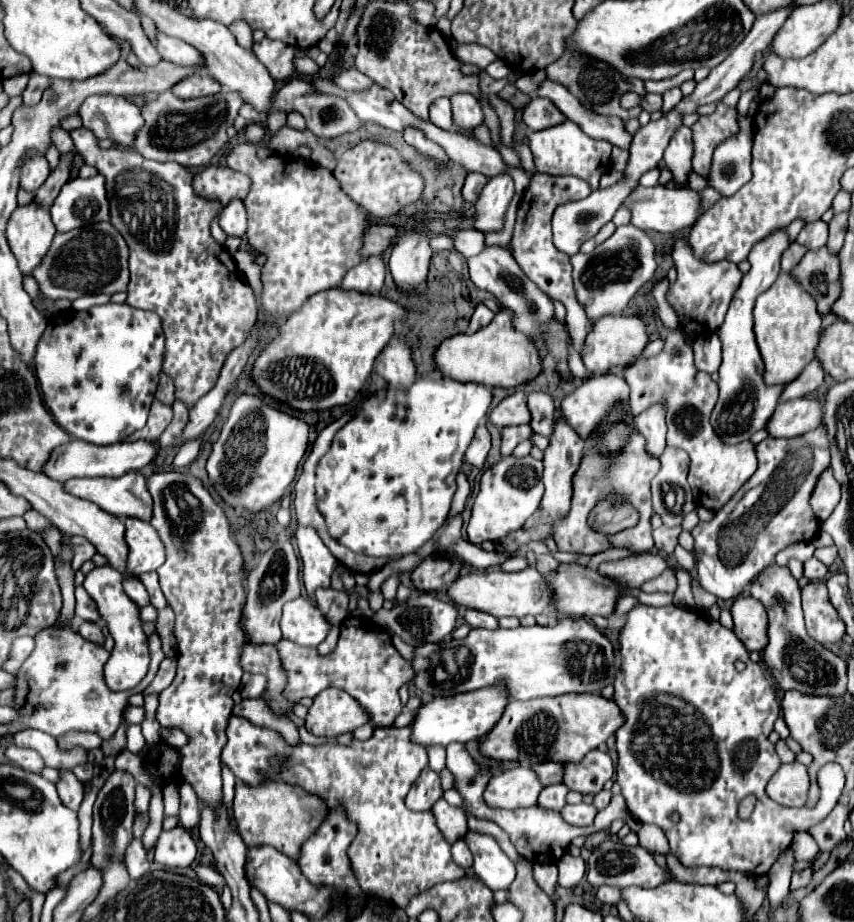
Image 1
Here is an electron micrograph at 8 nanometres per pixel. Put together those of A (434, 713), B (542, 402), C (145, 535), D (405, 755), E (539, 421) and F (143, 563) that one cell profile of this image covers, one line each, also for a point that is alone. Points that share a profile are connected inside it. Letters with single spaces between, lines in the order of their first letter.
A
B E
C F
D

